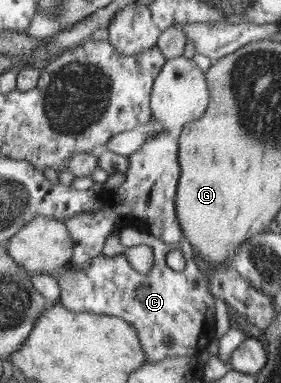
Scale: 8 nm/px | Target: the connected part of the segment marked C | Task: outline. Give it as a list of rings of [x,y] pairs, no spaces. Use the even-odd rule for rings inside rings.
[[[125,229],[118,231],[123,247],[149,245],[153,248],[154,265],[147,274],[131,268],[125,253],[115,257],[99,256],[85,269],[73,269],[70,263],[55,274],[60,289],[58,303],[73,311],[106,316],[121,317],[129,322],[141,342],[147,362],[157,362],[168,357],[195,356],[205,350],[215,339],[215,300],[208,290],[208,281],[194,257],[194,251],[187,240],[167,244],[149,233]],[[171,249],[179,249],[185,256],[183,271],[171,270],[166,263]],[[164,339],[171,339],[173,346],[167,346]]]

